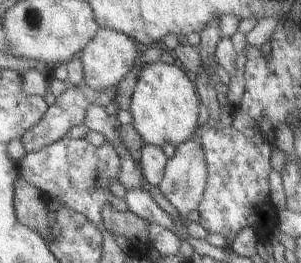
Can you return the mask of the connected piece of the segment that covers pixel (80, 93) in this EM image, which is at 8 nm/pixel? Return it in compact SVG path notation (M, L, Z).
M83 81L79 82L78 86L67 86L66 90L59 97L56 97L55 103L48 106L45 115L20 137L19 140L26 153L43 149L43 147L47 147L64 138L72 127L83 123L85 113L91 105L106 107L115 99L115 95L117 95L117 86L105 89L105 91L95 91L95 89L87 87L87 84Z

